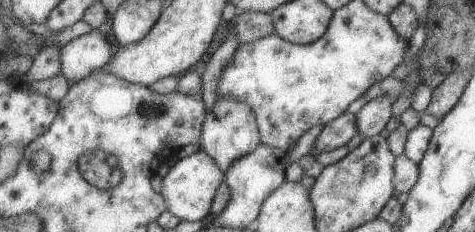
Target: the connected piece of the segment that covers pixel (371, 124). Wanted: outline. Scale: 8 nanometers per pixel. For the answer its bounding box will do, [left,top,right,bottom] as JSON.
[355,96,393,138]

